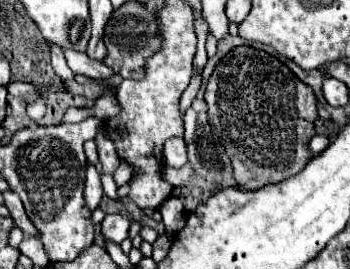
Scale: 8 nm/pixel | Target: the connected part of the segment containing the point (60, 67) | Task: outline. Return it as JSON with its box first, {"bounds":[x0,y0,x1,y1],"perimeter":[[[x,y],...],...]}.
{"bounds":[50,47,74,81],"perimeter":[[[54,47],[54,51],[50,51],[50,65],[52,65],[54,73],[56,73],[62,81],[74,81],[74,73],[72,73],[72,69],[66,65],[66,59],[64,59],[60,47]]]}

